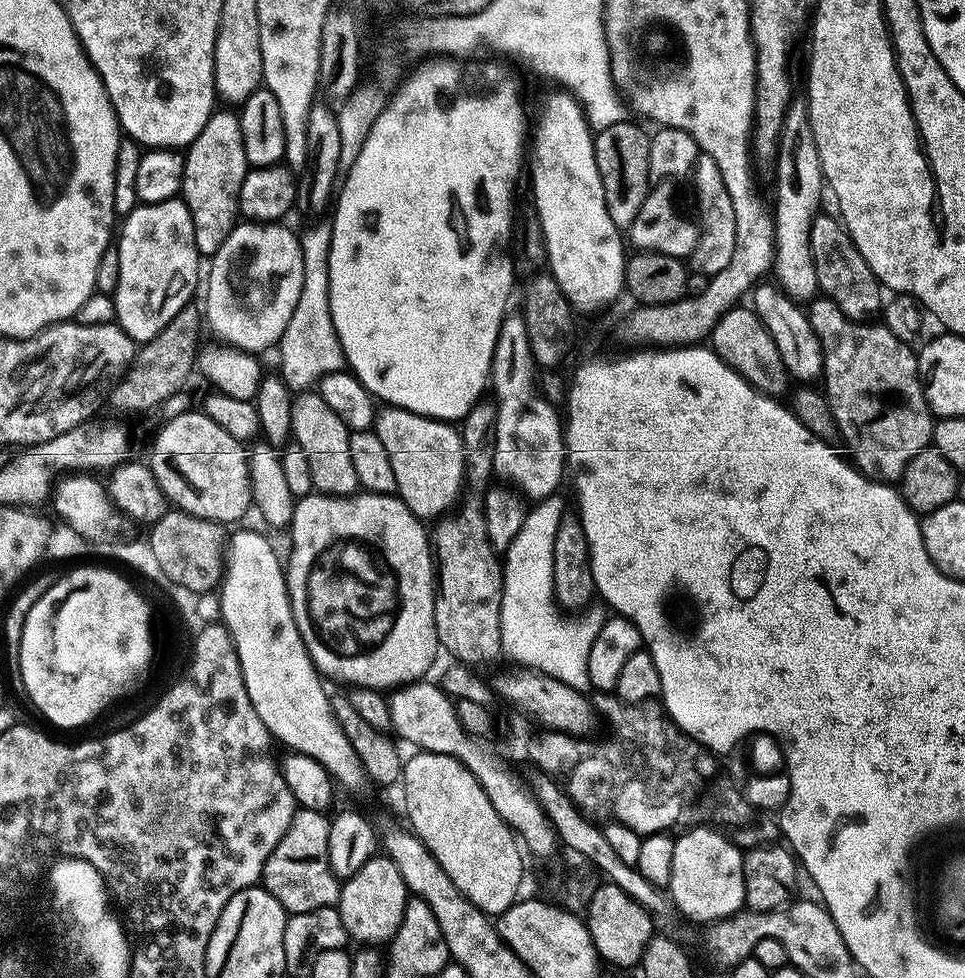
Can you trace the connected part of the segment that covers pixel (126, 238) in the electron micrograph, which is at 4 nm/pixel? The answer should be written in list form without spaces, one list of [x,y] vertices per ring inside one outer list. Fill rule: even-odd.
[[[180,198],[140,204],[129,216],[123,217],[116,249],[120,277],[114,293],[115,323],[134,341],[152,340],[174,314],[193,303],[196,283],[202,280],[202,257],[194,242],[190,210]]]

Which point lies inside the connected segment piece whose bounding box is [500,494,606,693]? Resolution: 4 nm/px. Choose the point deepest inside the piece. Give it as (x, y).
(534, 636)

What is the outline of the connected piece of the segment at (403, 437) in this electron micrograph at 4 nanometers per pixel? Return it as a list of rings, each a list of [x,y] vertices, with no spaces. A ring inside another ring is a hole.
[[[391,406],[377,411],[374,431],[386,448],[390,467],[394,470],[395,495],[401,502],[421,522],[448,514],[443,512],[455,506],[466,483],[465,446],[461,433],[451,423]]]

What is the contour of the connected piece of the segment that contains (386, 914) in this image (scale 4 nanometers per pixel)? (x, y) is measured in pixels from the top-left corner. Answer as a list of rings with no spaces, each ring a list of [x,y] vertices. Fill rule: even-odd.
[[[377,854],[369,858],[366,866],[358,874],[347,877],[340,885],[338,907],[342,926],[346,926],[349,937],[364,946],[380,946],[391,941],[392,936],[402,926],[402,914],[410,893],[398,866],[390,857]]]

